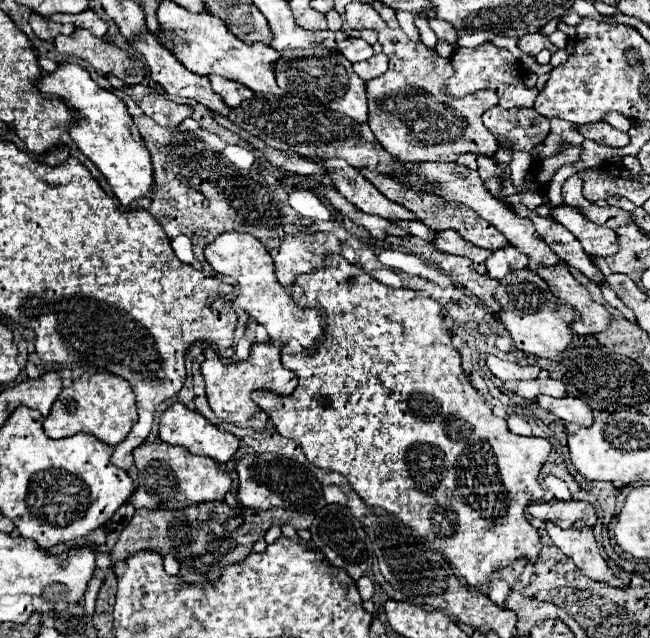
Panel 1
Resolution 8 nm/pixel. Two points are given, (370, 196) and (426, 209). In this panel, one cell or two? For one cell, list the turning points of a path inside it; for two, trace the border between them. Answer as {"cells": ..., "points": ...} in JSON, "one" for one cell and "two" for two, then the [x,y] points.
{"cells":"two","points":[[360,171],[381,194],[384,194],[389,200],[401,204],[407,210],[414,212],[418,221]]}

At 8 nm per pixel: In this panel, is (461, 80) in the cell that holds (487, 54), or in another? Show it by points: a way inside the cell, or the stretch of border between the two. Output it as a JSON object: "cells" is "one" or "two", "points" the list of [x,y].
{"cells":"one","points":[[472,65]]}

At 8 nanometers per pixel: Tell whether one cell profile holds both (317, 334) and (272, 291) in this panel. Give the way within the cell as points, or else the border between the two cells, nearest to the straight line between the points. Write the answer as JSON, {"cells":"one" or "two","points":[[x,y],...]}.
{"cells":"one","points":[[313,330],[280,322]]}

